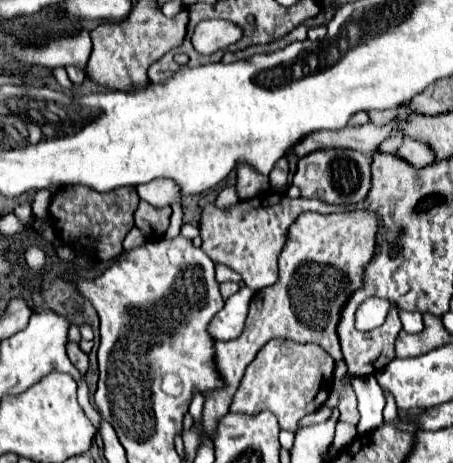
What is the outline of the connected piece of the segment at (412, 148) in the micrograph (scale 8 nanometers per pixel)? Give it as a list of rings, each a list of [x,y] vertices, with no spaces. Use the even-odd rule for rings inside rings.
[[[406,138],[403,141],[403,146],[396,150],[394,154],[414,168],[424,168],[424,166],[434,162],[434,152],[430,152],[430,148],[426,148],[426,144],[423,142],[412,138]]]

